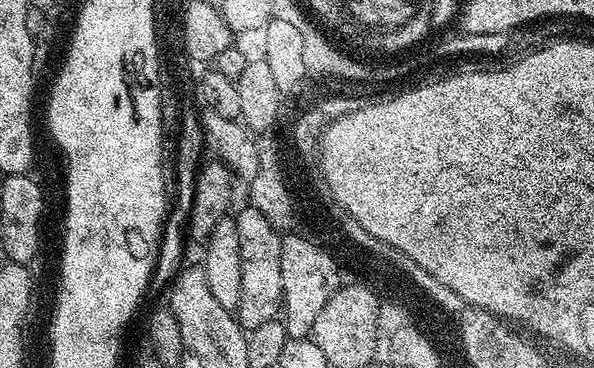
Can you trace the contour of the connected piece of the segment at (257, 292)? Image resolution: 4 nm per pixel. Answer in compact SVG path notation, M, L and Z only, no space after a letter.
M251 204L245 206L245 210L234 218L242 256L242 300L238 300L234 313L240 327L247 332L273 321L281 313L282 234L269 230L268 224L273 219L267 218L258 207Z

